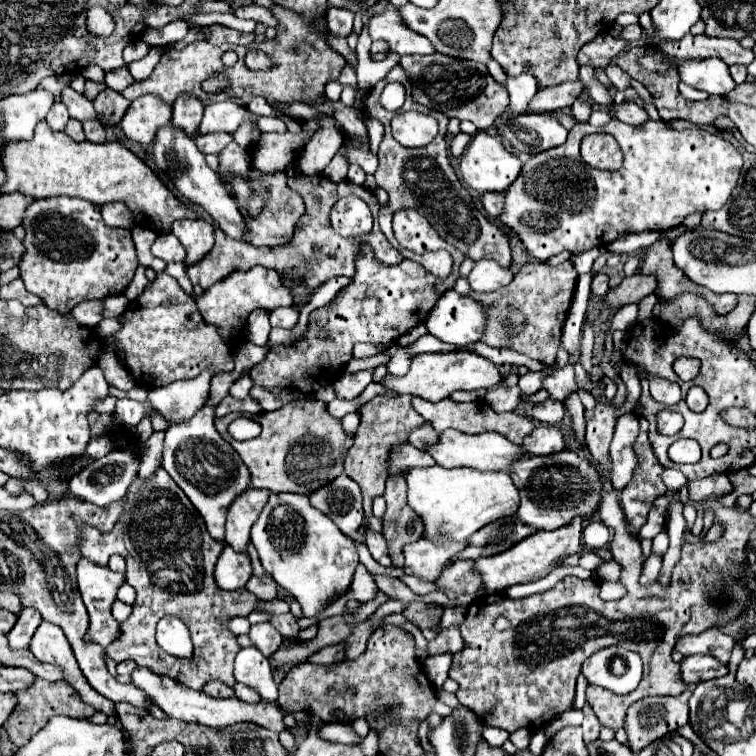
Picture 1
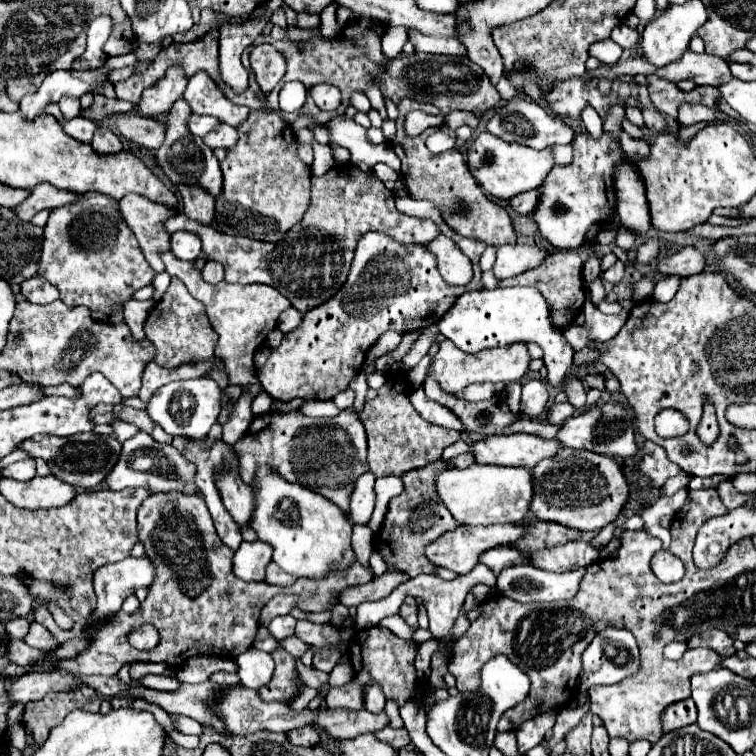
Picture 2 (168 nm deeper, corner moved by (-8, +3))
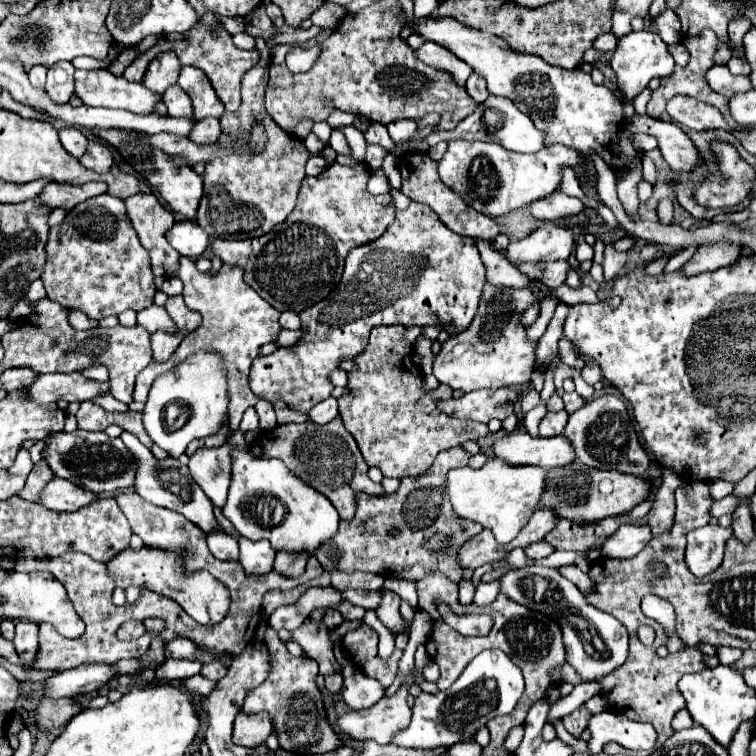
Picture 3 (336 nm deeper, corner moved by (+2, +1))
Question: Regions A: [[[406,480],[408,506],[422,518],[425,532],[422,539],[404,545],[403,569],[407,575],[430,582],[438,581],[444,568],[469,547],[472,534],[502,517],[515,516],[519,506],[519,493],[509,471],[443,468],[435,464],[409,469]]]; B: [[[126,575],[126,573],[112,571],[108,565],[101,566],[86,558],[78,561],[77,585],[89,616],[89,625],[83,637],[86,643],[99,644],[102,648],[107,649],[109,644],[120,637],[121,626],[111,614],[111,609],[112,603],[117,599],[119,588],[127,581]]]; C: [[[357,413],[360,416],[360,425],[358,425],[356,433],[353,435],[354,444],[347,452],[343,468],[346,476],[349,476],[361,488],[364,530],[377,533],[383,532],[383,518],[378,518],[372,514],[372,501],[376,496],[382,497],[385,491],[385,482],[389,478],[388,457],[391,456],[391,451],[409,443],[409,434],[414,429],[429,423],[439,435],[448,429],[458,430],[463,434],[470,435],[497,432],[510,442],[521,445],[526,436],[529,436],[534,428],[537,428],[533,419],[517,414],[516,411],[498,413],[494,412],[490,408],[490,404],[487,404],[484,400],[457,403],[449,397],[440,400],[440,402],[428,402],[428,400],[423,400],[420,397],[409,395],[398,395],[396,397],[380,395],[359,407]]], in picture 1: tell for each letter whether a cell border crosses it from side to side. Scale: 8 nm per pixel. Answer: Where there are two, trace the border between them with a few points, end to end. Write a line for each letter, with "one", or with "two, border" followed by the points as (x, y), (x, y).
A: two, border (423, 537), (436, 543), (444, 543), (450, 539), (466, 539), (468, 541)
B: one
C: two, border (412, 397), (410, 400), (411, 405), (428, 422)

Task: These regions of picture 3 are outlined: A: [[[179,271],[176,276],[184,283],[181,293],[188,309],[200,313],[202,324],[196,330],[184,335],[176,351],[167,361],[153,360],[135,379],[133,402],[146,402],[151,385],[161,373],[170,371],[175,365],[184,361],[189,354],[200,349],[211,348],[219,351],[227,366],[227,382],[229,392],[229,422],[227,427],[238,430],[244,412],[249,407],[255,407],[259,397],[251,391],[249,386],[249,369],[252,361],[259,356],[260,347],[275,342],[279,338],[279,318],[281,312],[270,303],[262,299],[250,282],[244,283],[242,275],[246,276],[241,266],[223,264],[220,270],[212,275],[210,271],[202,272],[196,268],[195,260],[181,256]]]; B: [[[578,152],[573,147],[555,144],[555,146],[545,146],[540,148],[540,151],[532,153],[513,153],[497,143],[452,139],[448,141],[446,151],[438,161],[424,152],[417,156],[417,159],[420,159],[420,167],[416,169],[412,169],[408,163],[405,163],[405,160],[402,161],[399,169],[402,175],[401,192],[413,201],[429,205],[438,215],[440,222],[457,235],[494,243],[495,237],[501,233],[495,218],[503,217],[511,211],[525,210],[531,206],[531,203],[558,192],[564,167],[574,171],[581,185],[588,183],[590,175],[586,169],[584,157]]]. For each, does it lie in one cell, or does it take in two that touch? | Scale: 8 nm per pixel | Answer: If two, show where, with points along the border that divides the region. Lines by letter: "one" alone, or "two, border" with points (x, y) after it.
A: one
B: two, border (437, 161), (437, 173), (443, 183), (449, 186), (473, 209), (494, 219)

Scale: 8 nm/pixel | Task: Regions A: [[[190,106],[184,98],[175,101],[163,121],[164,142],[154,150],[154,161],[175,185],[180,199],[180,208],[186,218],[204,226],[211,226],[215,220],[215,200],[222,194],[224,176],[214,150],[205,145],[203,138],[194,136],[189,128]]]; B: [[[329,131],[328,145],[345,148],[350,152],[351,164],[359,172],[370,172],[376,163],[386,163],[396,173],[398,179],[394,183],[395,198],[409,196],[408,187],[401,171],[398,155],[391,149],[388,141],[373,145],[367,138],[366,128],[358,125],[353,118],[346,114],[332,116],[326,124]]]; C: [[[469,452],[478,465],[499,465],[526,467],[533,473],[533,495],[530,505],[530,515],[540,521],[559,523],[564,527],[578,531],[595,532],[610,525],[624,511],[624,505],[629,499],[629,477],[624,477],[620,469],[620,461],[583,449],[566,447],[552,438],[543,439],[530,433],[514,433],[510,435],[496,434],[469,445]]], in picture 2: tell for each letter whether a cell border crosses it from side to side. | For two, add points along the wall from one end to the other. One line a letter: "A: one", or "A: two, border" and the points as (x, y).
A: two, border (176, 186), (178, 184), (198, 185), (214, 200)
B: one
C: two, border (562, 445), (552, 456), (543, 458), (530, 469)

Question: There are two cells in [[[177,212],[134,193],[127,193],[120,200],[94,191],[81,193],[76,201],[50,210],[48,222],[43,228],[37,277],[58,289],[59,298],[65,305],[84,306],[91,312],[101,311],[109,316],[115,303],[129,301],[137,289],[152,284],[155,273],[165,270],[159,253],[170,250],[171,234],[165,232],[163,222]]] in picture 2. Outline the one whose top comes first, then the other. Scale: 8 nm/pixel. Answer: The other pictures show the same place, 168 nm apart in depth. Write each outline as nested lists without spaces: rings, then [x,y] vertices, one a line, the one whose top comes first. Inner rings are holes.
[[[88,191],[79,194],[76,201],[50,210],[48,222],[43,228],[43,243],[37,277],[48,281],[58,289],[59,298],[65,305],[84,306],[91,312],[101,311],[109,316],[115,303],[123,304],[129,301],[137,289],[152,284],[155,271],[144,258],[136,236],[123,221],[118,200],[103,193]]]
[[[134,193],[124,195],[118,200],[118,206],[123,221],[136,236],[148,265],[155,273],[164,271],[159,253],[170,250],[171,234],[165,232],[163,222],[178,211],[162,204],[153,204],[153,201]]]

